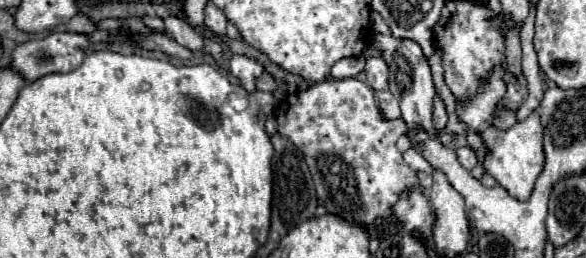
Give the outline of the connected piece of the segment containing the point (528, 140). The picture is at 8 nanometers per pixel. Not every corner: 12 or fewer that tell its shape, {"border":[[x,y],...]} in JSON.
{"border":[[539,113],[481,133],[483,167],[525,201],[543,171]]}

